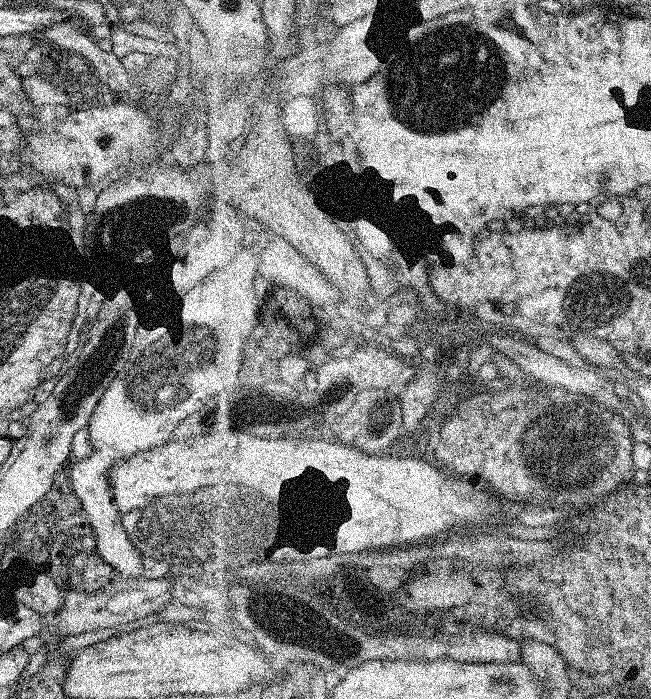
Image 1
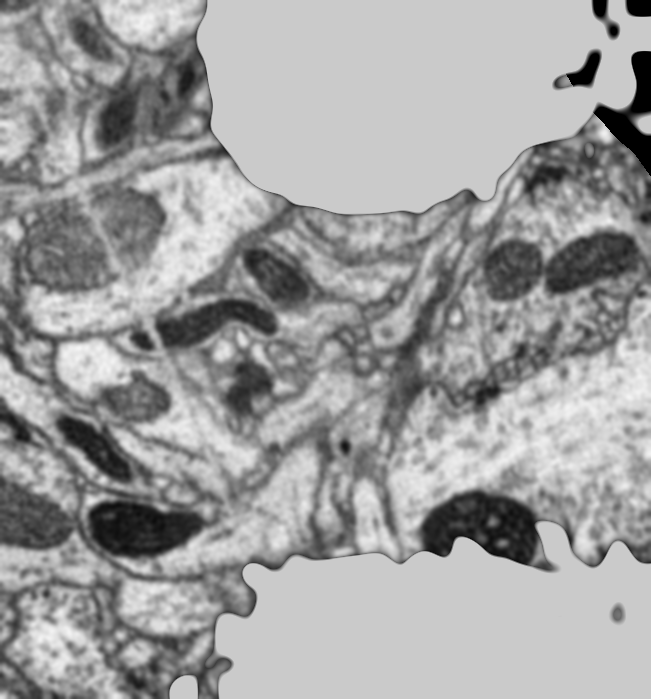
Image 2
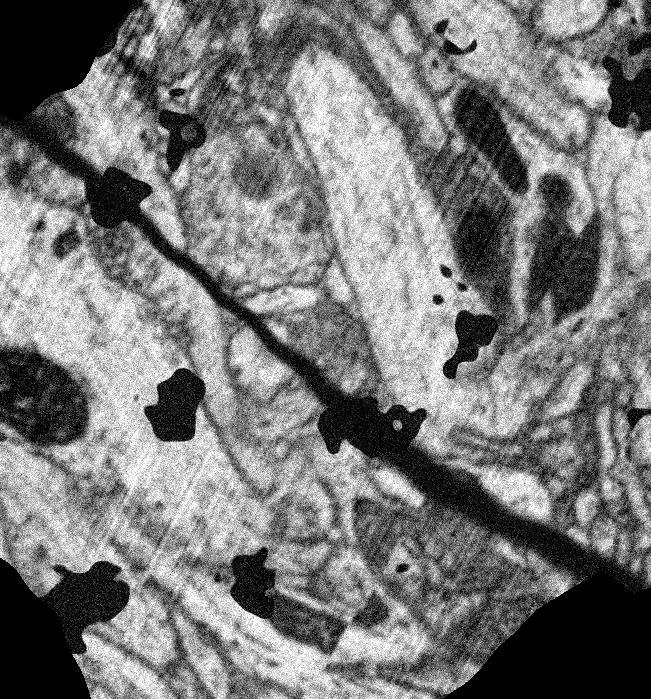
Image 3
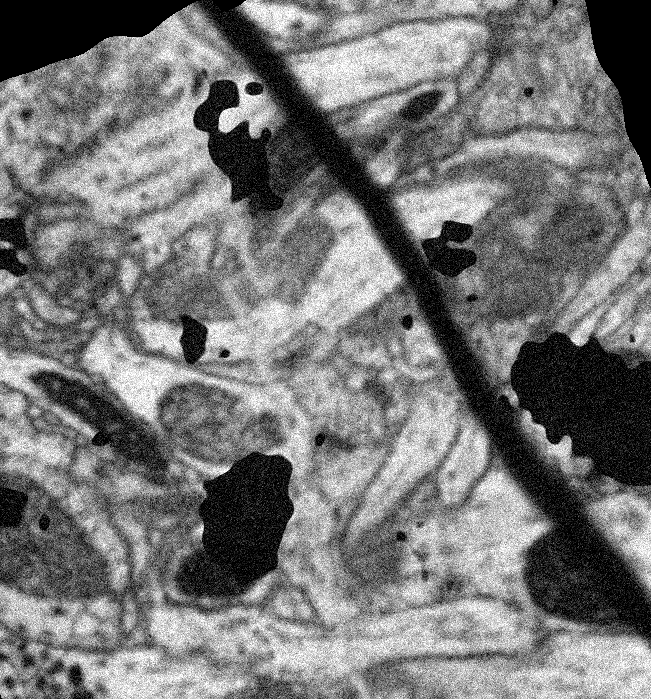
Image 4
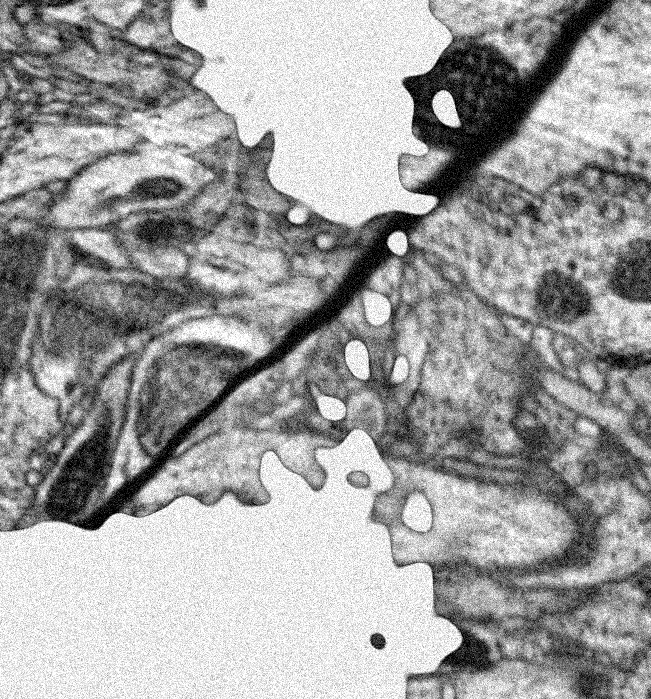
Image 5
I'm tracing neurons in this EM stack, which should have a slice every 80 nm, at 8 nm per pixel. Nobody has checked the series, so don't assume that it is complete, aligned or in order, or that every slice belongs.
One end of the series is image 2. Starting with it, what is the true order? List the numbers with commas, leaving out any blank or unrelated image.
2, 1, 4, 5, 3

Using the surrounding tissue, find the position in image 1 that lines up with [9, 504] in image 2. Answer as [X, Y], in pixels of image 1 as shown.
[15, 315]

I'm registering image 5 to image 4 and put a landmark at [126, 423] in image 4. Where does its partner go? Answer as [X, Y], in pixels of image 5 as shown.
[112, 431]

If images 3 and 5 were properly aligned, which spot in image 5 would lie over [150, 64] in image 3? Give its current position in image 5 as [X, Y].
[640, 374]

